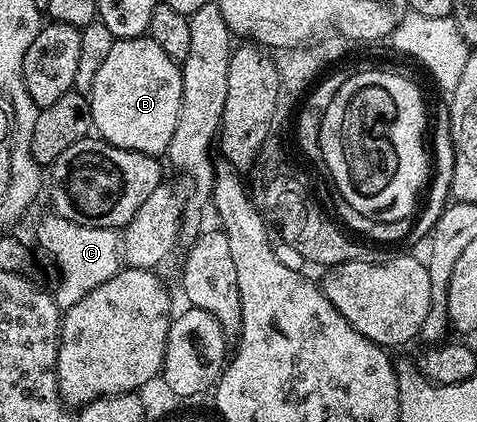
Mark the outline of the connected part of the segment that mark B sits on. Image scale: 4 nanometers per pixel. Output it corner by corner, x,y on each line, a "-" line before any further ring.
149,35
116,39
105,63
97,70
89,94
94,132
110,145
122,149
147,153
151,157
166,154
169,139
173,139
173,131
177,128
182,90
183,71
180,62
169,59
169,55
165,55
165,51
161,51
161,47
157,47
157,43

